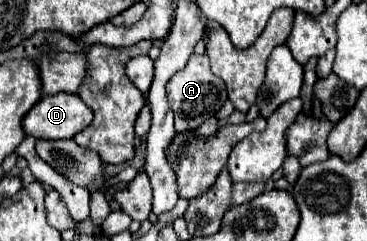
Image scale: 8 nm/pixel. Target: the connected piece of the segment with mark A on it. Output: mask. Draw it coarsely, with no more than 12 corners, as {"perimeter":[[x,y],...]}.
{"perimeter":[[193,53],[167,85],[175,131],[197,129],[227,101],[209,57]]}

